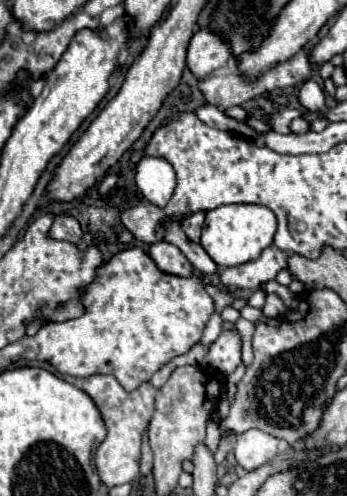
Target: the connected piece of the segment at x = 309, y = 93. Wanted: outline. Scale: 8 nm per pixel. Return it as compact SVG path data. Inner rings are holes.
M307 80L301 86L301 104L311 110L311 112L325 112L325 98L323 98L323 90L319 88L319 84L315 84L313 80Z

